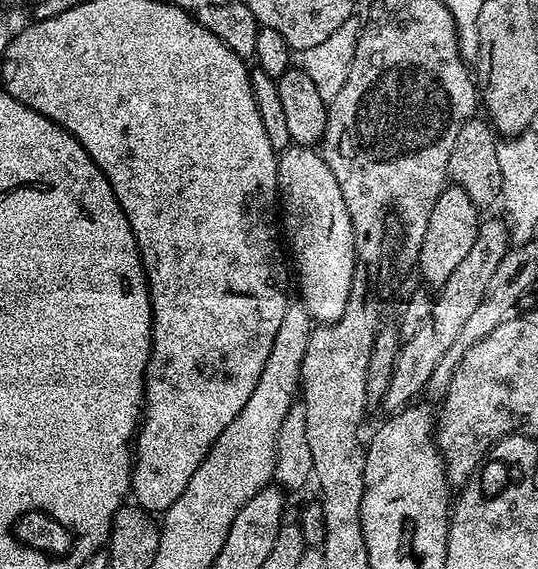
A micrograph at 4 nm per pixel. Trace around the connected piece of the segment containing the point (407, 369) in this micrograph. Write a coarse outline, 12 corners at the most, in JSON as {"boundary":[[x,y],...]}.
{"boundary":[[487,218],[434,298],[430,320],[400,346],[382,410],[428,383],[509,251]]}

